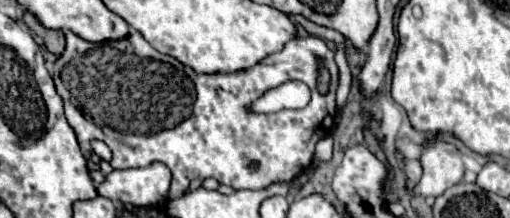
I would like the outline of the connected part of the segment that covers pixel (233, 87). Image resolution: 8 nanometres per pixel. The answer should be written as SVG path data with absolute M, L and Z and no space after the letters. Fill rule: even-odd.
M130 29L130 35L122 41L110 43L88 43L66 31L66 51L58 57L54 65L54 83L56 91L64 99L64 113L74 129L78 141L80 139L100 139L112 151L110 165L114 169L130 169L130 167L148 167L154 161L168 165L172 171L172 187L170 197L182 197L192 179L208 179L214 177L218 183L228 185L232 189L264 189L276 181L290 181L298 177L314 155L314 145L330 135L336 119L336 87L338 87L338 67L334 63L334 51L320 37L298 37L284 45L282 51L266 57L256 67L238 71L238 73L216 73L216 75L198 75L190 67L184 67L174 57L164 55L164 61L142 57L136 53L124 53L122 49L152 49L154 55L162 55L154 51L154 47L136 31ZM324 61L324 67L330 71L330 91L328 95L320 95L316 89L318 63ZM278 79L298 79L306 83L312 91L312 99L304 109L284 109L278 113L248 113L246 105L262 97L268 89L278 87Z

